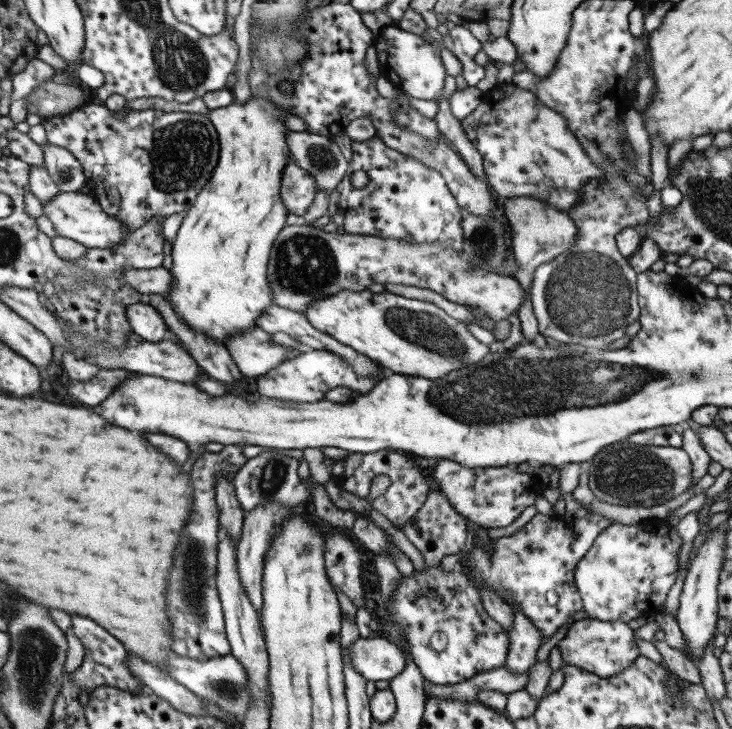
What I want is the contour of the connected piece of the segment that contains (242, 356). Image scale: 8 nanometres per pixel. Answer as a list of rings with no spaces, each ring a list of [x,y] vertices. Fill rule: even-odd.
[[[260,328],[237,332],[225,346],[231,358],[237,363],[243,376],[256,378],[269,374],[287,360],[293,359],[293,352],[277,344],[269,332]]]

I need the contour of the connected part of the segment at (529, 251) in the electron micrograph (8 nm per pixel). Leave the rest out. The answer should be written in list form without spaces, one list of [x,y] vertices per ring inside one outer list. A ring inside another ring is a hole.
[[[518,196],[508,198],[508,201],[503,206],[504,208],[500,213],[506,215],[511,226],[511,250],[514,256],[516,256],[516,262],[518,262],[518,271],[516,271],[516,275],[513,277],[524,288],[524,301],[522,301],[517,314],[521,322],[523,336],[528,343],[533,343],[536,336],[540,333],[531,299],[531,288],[536,267],[550,262],[554,257],[564,253],[564,251],[568,251],[570,245],[578,237],[578,228],[574,224],[574,220],[565,211],[533,197]]]

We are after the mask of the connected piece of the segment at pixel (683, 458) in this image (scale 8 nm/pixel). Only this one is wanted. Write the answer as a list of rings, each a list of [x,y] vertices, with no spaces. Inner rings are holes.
[[[626,439],[602,448],[590,462],[592,462],[592,466],[590,466],[588,484],[594,496],[608,502],[608,504],[618,504],[625,507],[644,505],[645,507],[657,508],[682,492],[686,492],[693,480],[691,458],[683,448],[640,446]]]

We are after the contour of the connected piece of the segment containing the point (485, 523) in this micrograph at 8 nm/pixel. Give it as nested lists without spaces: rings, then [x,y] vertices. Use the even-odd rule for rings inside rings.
[[[444,459],[438,460],[432,479],[459,515],[484,529],[506,528],[528,506],[534,507],[536,498],[547,488],[540,478],[530,472],[518,472],[517,466],[467,468],[454,460]]]

